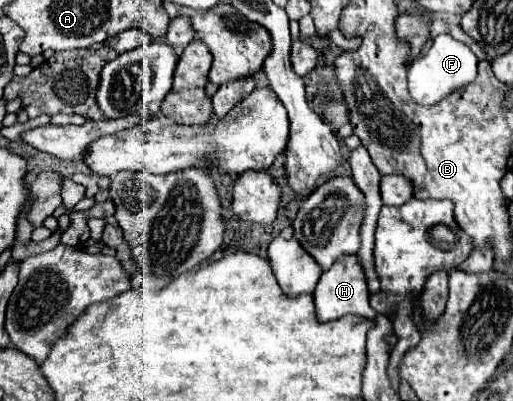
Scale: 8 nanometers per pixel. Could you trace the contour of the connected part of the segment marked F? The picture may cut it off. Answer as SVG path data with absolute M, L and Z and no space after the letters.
M437 35L433 39L431 49L427 55L417 57L407 71L407 81L409 81L409 95L417 105L431 107L439 103L441 99L449 97L453 91L469 85L477 77L477 63L479 59L475 53L461 41L455 41L449 35Z

